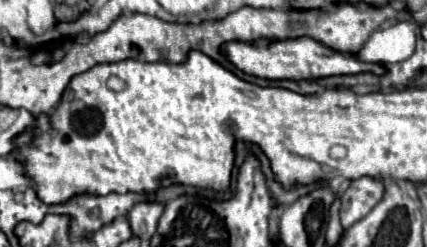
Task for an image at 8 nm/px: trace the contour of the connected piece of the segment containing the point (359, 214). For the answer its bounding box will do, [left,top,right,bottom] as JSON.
[340,177,384,229]

